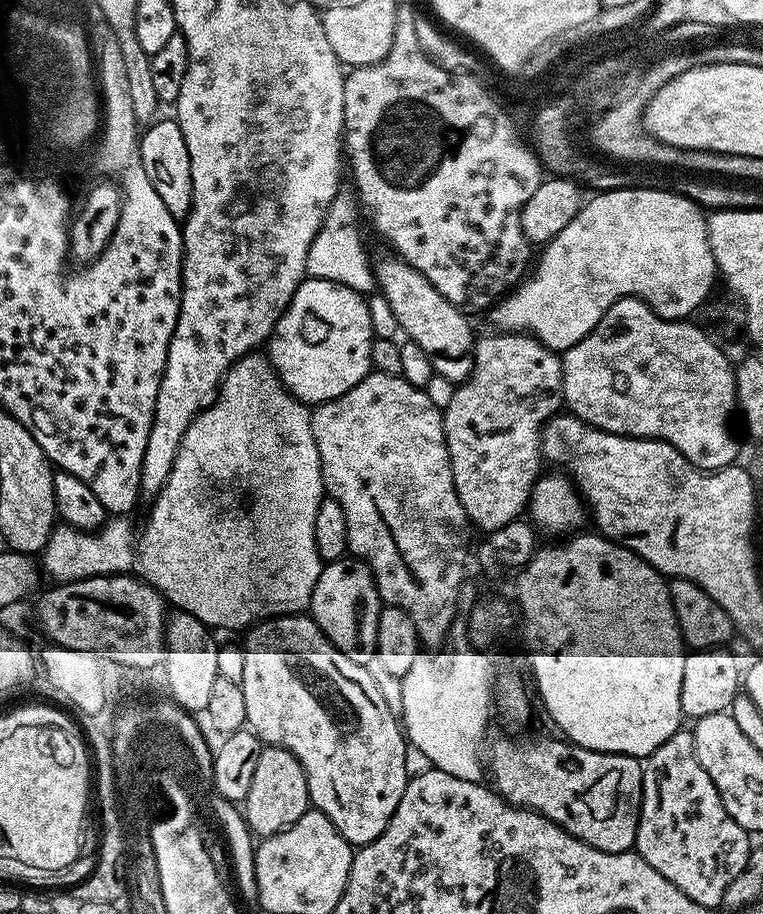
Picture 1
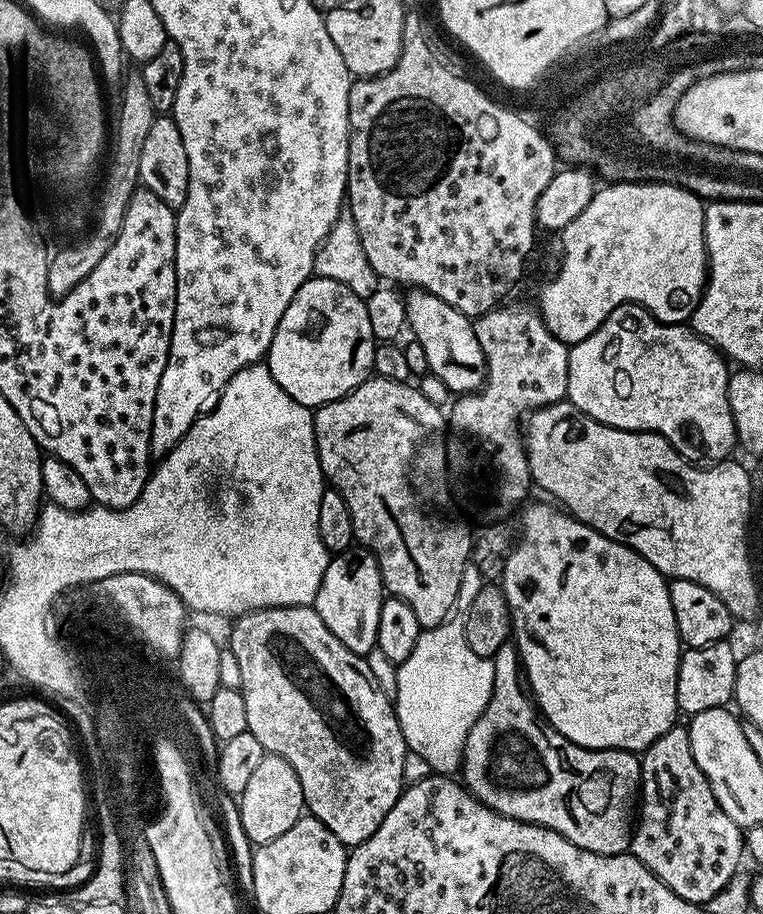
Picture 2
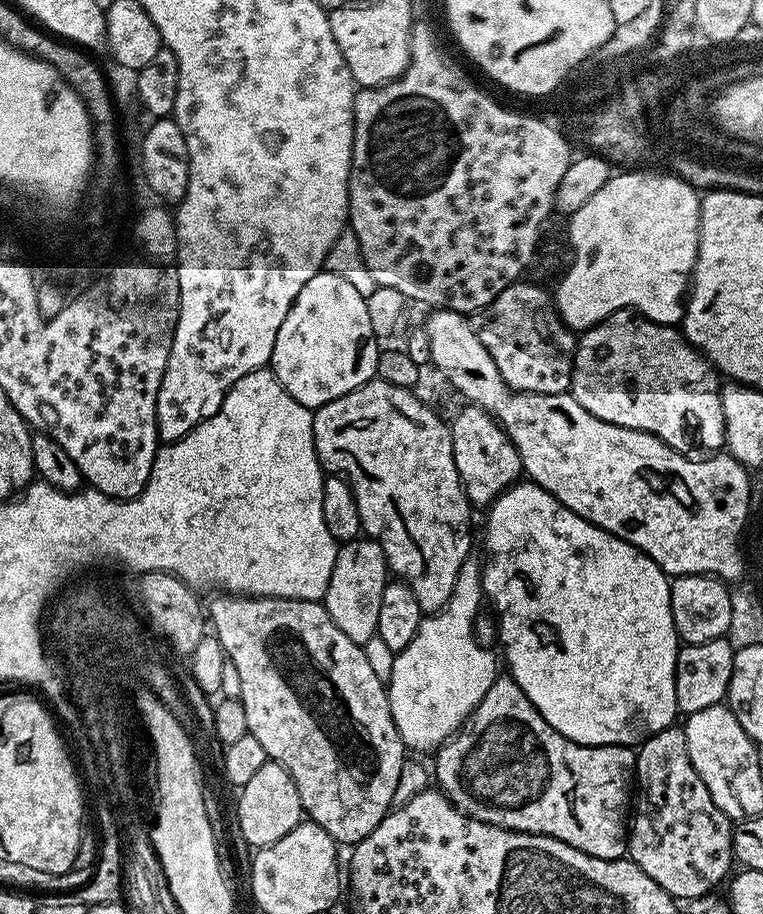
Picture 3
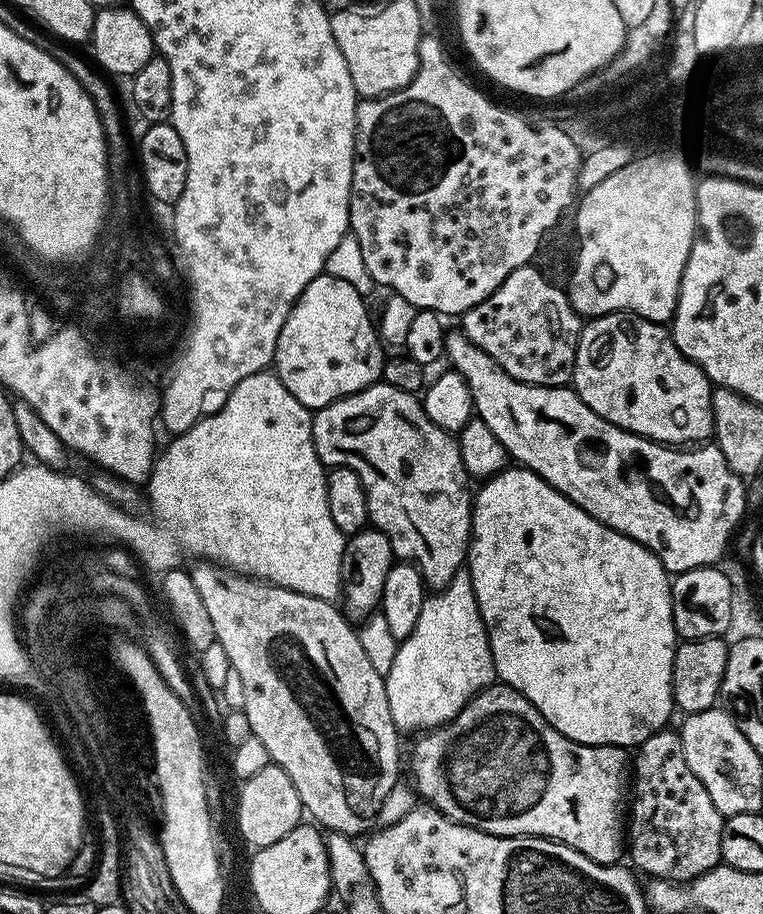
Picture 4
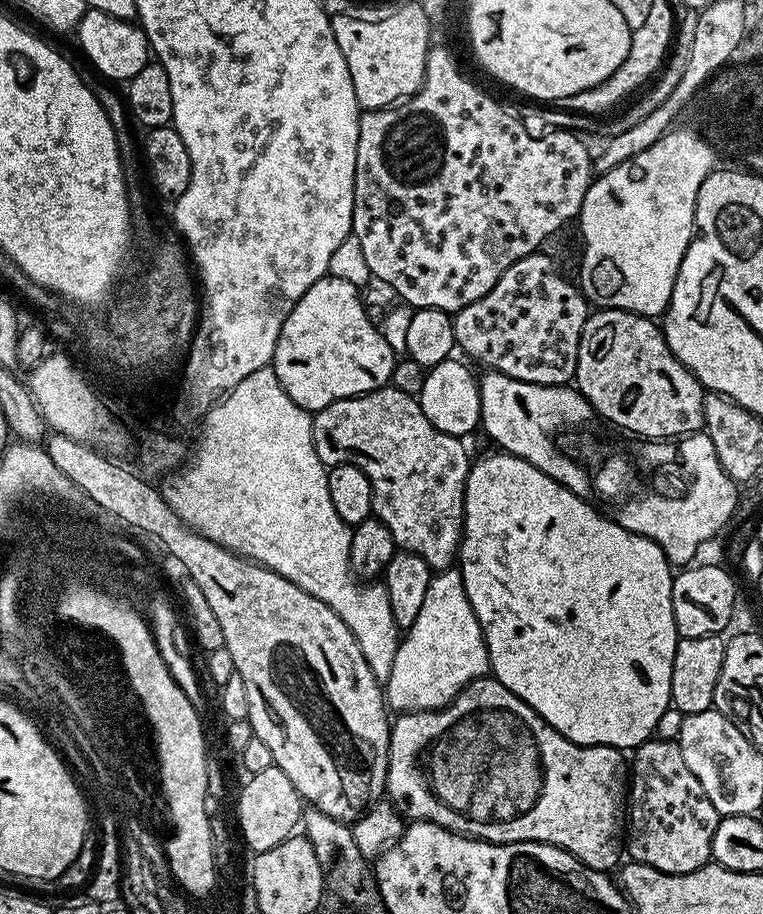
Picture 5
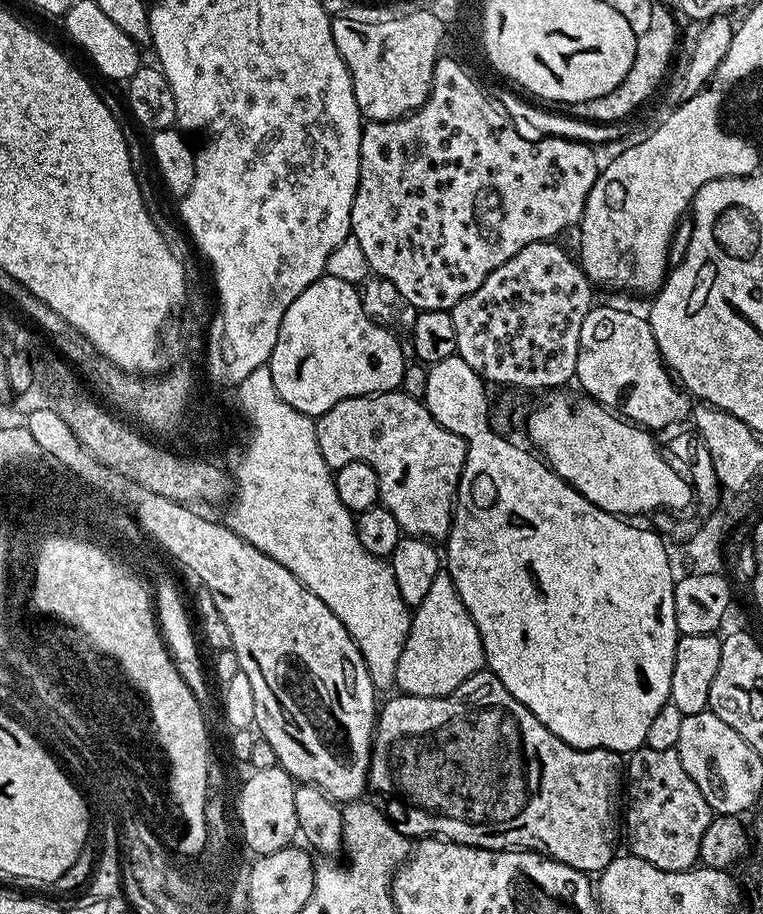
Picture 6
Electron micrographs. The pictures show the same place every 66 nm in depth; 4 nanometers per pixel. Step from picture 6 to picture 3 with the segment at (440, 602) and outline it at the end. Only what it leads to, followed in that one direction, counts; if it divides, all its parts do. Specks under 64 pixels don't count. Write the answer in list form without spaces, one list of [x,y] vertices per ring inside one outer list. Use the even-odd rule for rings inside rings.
[[[470,554],[463,560],[462,569],[458,572],[458,580],[446,607],[421,619],[419,630],[410,640],[410,645],[397,653],[391,678],[386,682],[390,714],[394,718],[394,726],[405,749],[435,753],[440,745],[460,731],[460,727],[468,721],[468,715],[475,710],[478,702],[486,698],[486,690],[490,690],[498,675],[493,654],[478,642],[474,632],[476,616],[480,604],[483,605],[484,602],[483,567],[481,559],[475,556]]]

